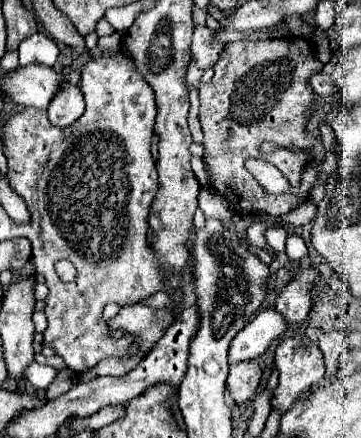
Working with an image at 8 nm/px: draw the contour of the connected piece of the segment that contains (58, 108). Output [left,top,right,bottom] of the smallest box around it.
[48,81,86,127]

